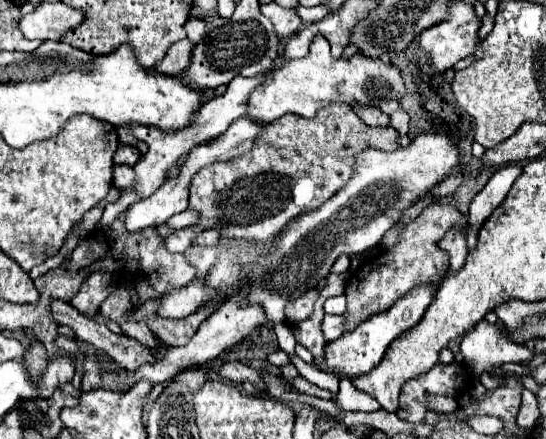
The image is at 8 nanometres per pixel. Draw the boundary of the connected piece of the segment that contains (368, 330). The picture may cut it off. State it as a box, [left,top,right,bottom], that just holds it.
[315,285,435,375]

